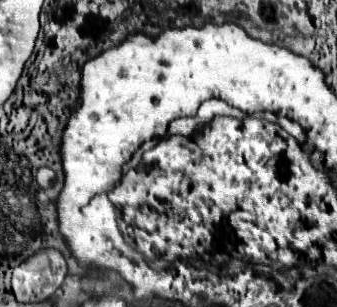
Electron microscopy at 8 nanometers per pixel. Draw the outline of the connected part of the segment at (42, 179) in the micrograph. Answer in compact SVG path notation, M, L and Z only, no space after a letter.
M39 168L39 170L35 172L35 182L37 182L41 188L49 188L53 178L55 178L55 172L53 172L51 168Z

